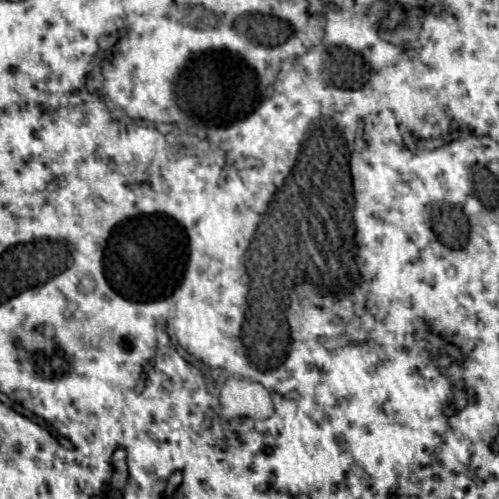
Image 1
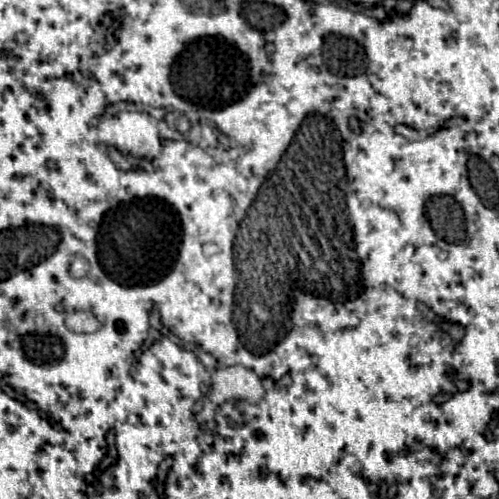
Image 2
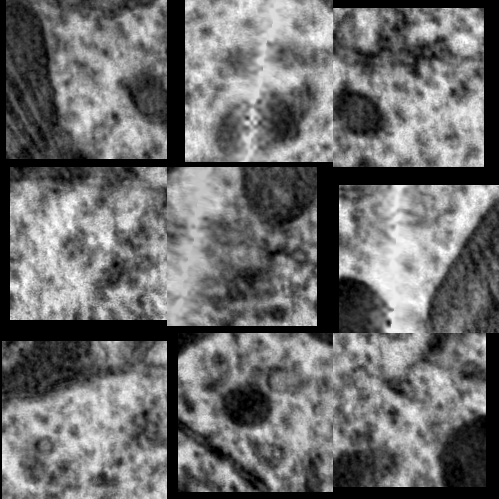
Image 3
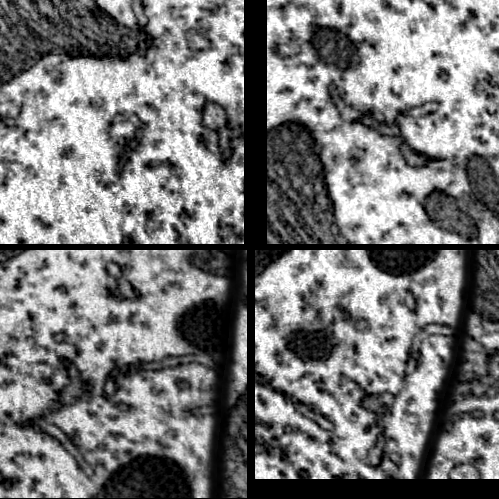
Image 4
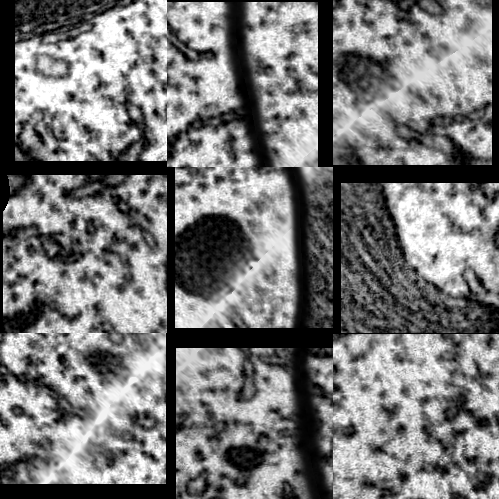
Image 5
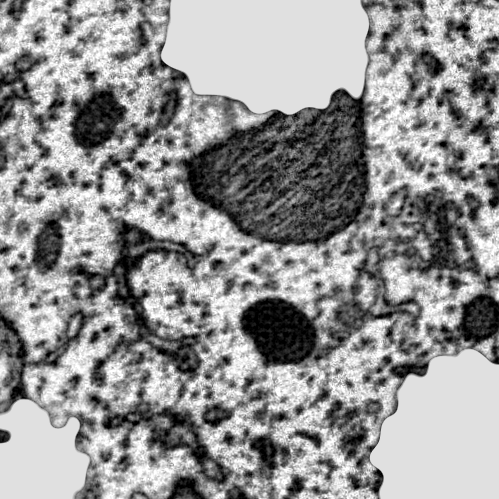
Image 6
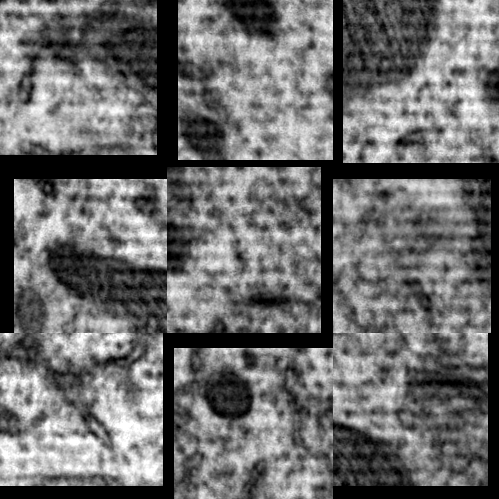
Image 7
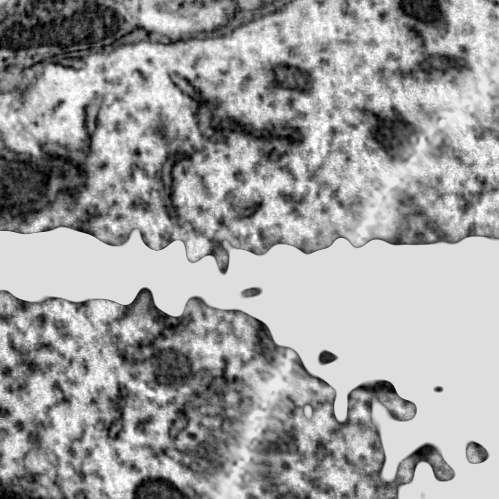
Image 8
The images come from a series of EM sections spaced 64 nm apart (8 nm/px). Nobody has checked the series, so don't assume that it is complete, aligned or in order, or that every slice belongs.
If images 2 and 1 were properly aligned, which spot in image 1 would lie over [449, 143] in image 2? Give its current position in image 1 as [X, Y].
[456, 157]

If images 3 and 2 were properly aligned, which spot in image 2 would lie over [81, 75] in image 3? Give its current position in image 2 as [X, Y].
[382, 203]

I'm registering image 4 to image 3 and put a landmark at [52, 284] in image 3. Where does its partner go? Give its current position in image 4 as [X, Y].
[73, 152]

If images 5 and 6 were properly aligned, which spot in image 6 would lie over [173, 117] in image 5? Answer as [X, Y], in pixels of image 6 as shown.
[135, 349]

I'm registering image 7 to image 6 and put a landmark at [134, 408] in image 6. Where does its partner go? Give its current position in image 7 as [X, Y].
[19, 66]

